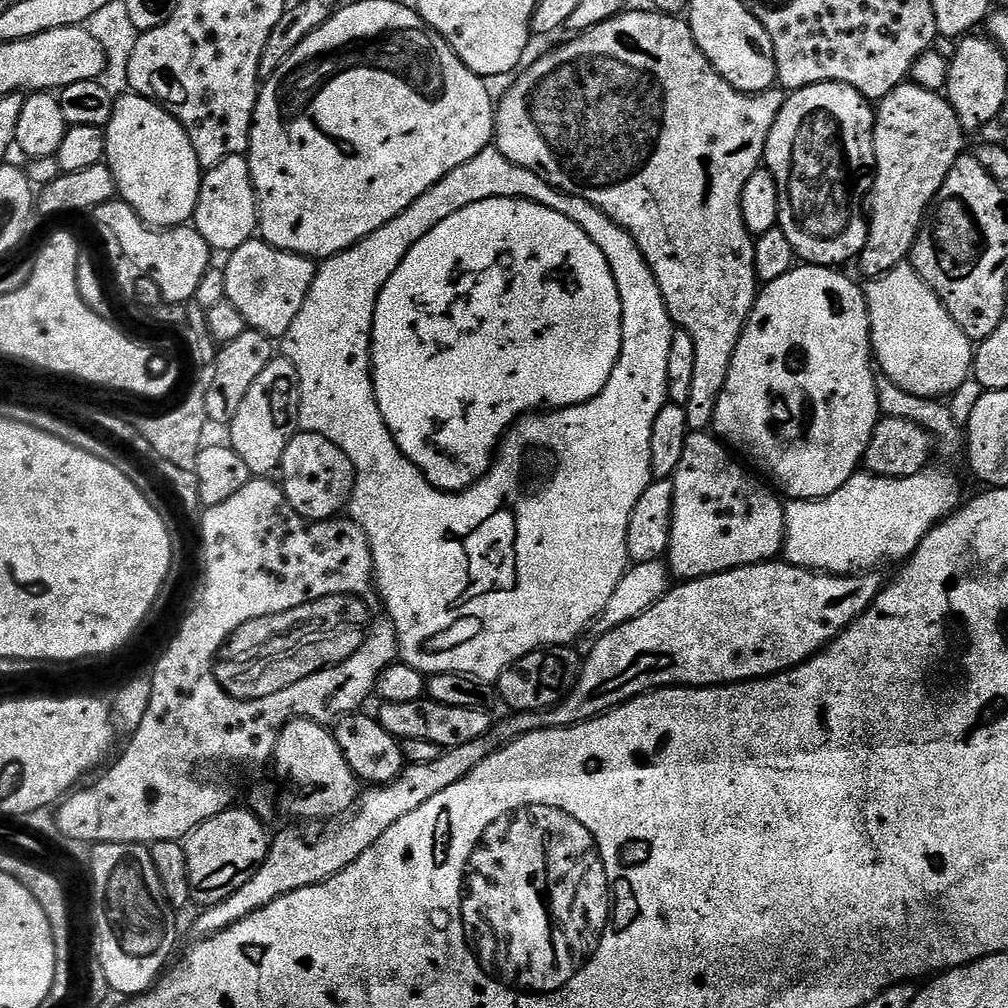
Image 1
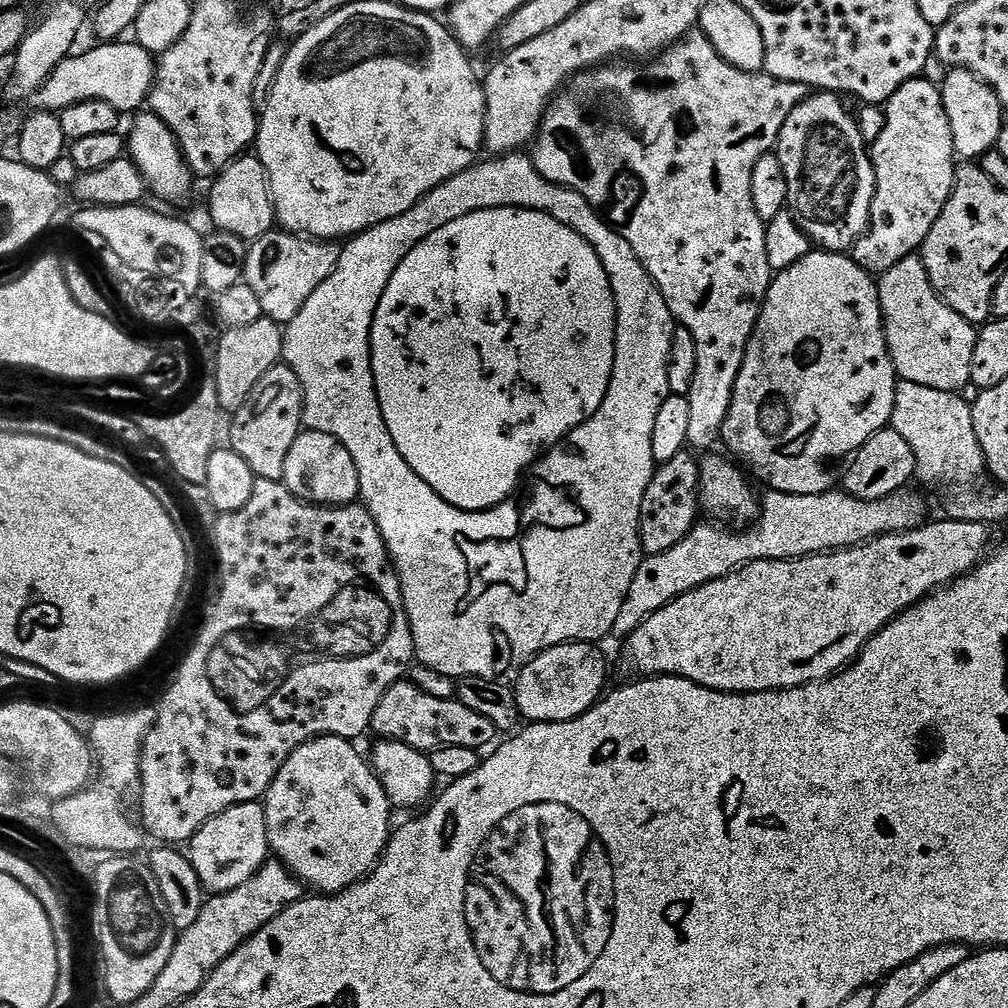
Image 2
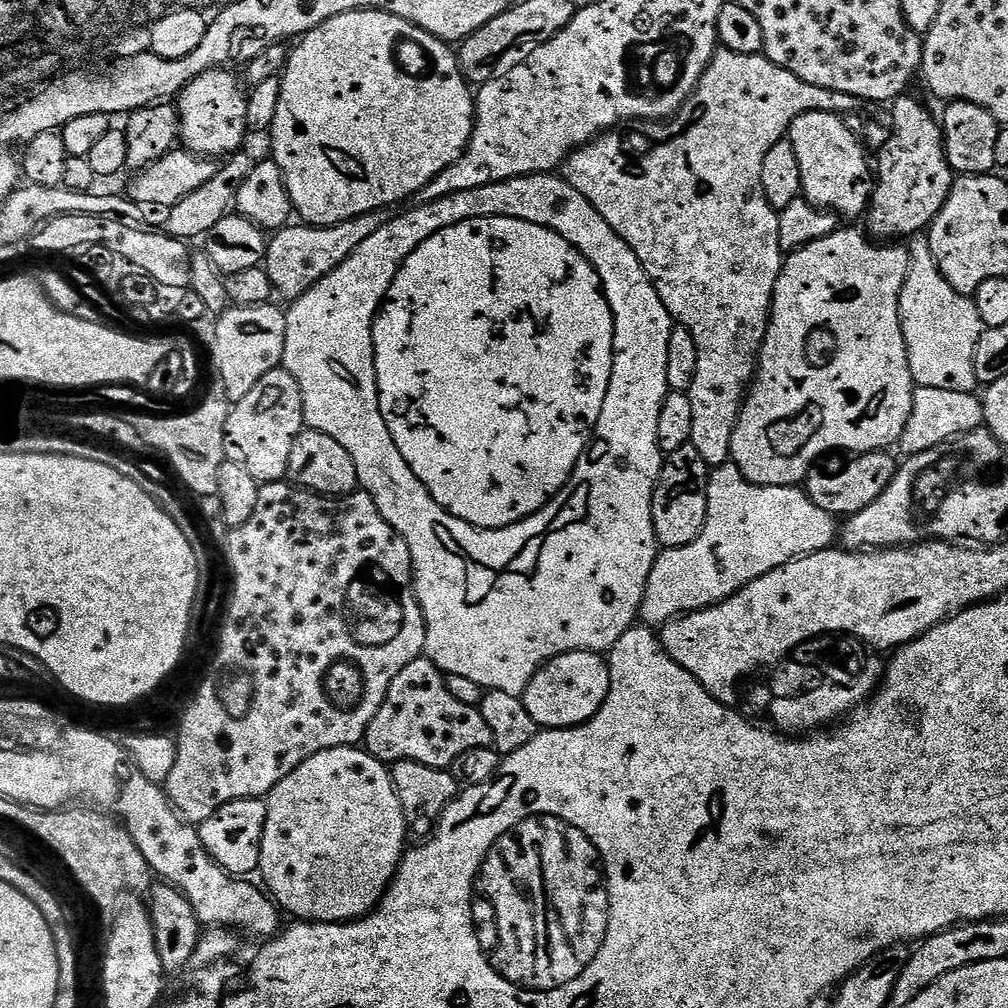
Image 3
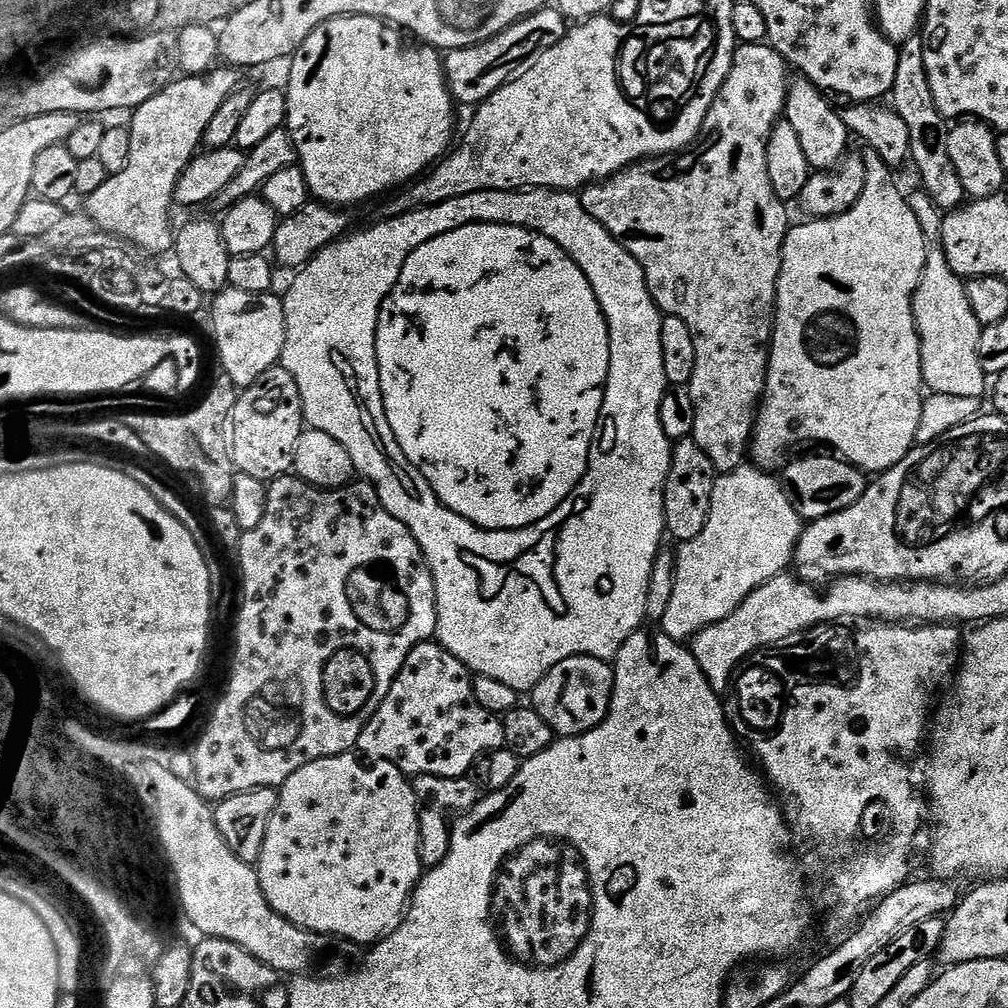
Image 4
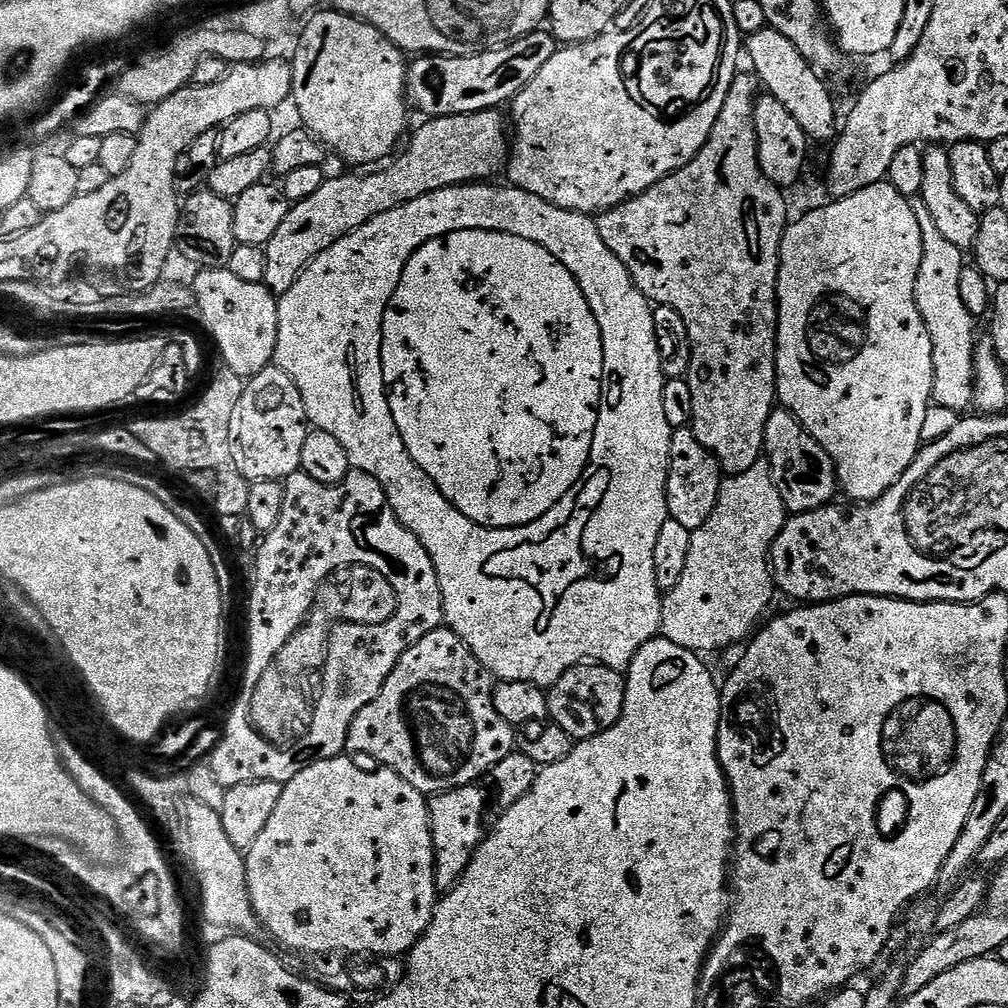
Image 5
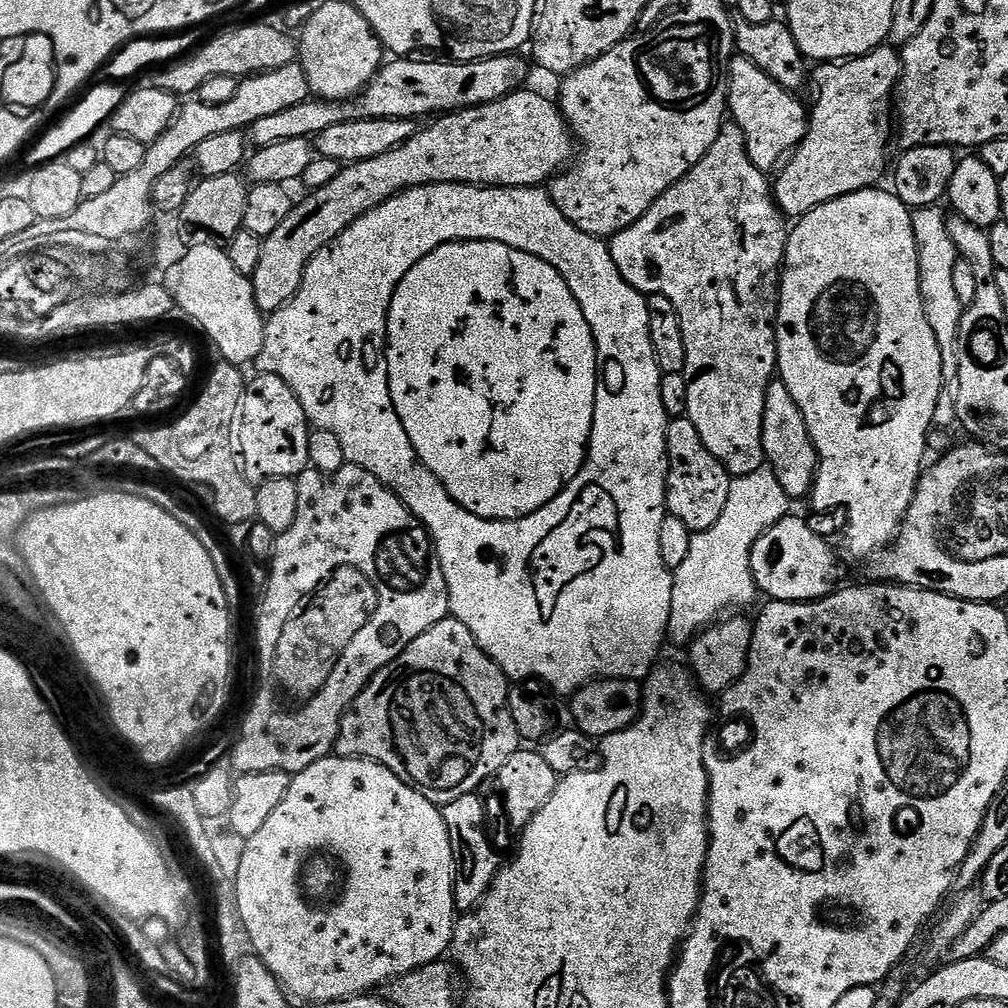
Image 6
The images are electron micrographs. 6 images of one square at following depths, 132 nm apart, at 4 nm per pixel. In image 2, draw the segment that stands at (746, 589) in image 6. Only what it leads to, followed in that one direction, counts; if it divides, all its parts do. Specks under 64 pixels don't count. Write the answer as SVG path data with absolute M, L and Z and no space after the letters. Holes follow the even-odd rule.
M829 490L817 496L773 491L767 495L760 504L759 516L751 526L741 531L744 532L741 536L736 532L728 533L724 529L727 527L719 523L700 522L690 535L678 542L678 546L666 550L666 554L644 556L634 582L630 582L622 610L618 610L616 620L612 623L611 635L626 638L638 630L638 626L642 626L650 614L662 610L662 606L674 602L674 598L735 572L742 564L740 552L745 561L798 560L802 556L852 548L865 540L887 536L889 532L919 528L926 520L924 500L915 496L912 490L901 490L881 500L859 500L843 490Z

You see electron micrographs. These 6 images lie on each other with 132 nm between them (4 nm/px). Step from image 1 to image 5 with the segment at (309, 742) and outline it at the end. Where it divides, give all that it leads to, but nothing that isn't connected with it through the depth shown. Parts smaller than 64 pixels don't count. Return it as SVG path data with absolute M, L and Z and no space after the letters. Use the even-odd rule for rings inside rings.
M341 754L330 758L329 760L315 760L313 764L308 764L306 770L302 770L302 774L294 777L289 784L284 785L282 790L282 798L278 798L278 806L274 806L274 814L270 814L270 822L266 822L266 826L262 830L262 834L258 834L258 838L254 842L254 846L246 849L246 874L248 875L248 889L252 898L252 905L256 911L257 921L265 928L274 939L280 944L285 944L288 948L293 948L296 952L356 952L352 954L367 954L372 958L381 956L398 956L403 957L411 952L415 944L420 943L422 934L430 926L432 915L436 913L436 905L438 903L438 893L436 891L436 847L432 841L432 823L430 822L430 814L428 813L428 800L425 793L414 790L414 786L410 786L410 782L406 782L406 778L402 778L398 773L390 771L383 766L377 767L377 772L367 772L364 768L359 768L347 755Z

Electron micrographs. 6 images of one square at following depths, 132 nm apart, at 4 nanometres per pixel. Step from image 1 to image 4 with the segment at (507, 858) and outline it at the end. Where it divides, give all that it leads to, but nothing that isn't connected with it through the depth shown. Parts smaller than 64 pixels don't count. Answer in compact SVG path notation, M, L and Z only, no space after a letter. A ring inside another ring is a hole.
M535 840L526 845L525 848L518 849L514 855L509 856L504 861L504 866L501 868L499 876L496 877L496 887L492 889L492 910L498 917L498 928L502 933L503 943L516 959L529 966L563 964L565 960L569 960L576 953L578 946L586 938L588 928L592 925L592 913L594 911L594 888L588 879L588 870L584 867L579 852L563 842L550 840Z

